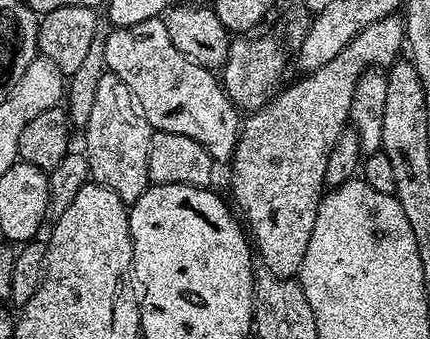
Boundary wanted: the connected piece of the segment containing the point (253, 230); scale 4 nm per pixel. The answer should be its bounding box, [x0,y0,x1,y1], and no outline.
[232,16,406,278]

